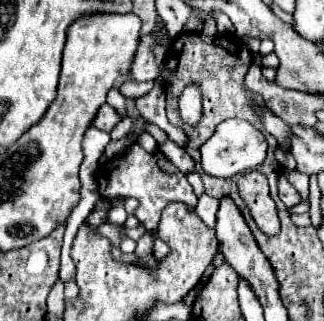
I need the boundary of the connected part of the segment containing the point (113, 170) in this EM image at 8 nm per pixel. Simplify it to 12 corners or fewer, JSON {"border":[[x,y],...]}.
{"border":[[137,142],[99,166],[101,196],[137,198],[135,216],[157,230],[169,202],[195,209],[187,178]]}

